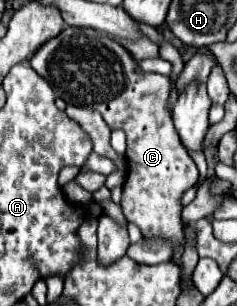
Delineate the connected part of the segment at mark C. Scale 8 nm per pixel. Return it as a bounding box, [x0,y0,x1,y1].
[30,28,198,268]

